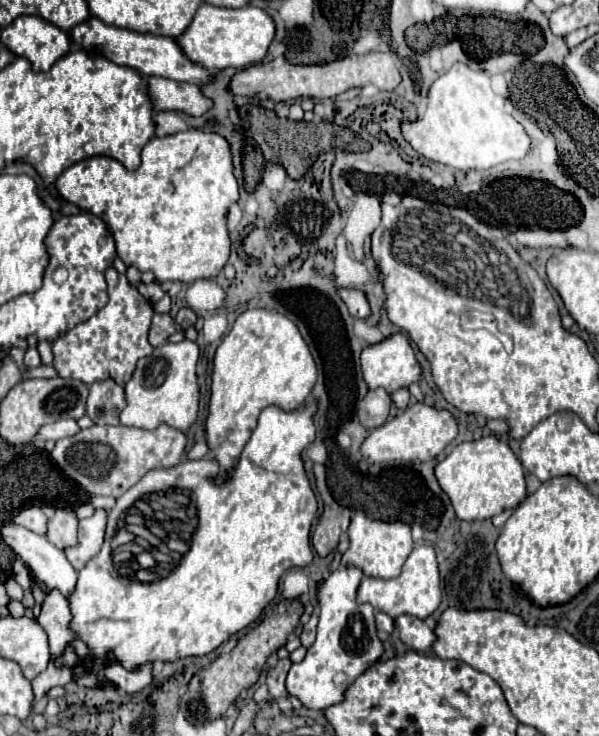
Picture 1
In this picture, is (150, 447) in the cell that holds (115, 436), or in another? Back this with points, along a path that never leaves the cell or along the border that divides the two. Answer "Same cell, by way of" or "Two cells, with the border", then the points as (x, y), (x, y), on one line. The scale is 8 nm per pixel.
Same cell, by way of (118, 448), (147, 443)

